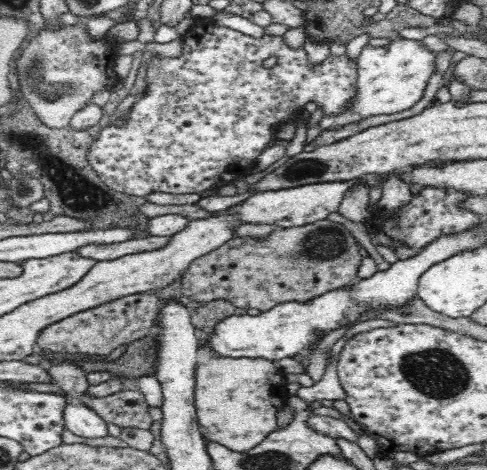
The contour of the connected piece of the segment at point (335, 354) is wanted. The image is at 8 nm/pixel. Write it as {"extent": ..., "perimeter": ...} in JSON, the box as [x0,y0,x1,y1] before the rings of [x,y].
{"extent":[297,337,348,402],"perimeter":[[[345,337],[337,340],[329,351],[329,361],[327,362],[327,368],[322,376],[320,382],[314,383],[310,387],[300,387],[297,391],[297,397],[305,400],[306,402],[316,402],[326,400],[345,400],[345,392],[342,388],[339,377],[337,376],[337,360],[339,359],[339,353],[341,352],[344,344],[348,339]]]}

